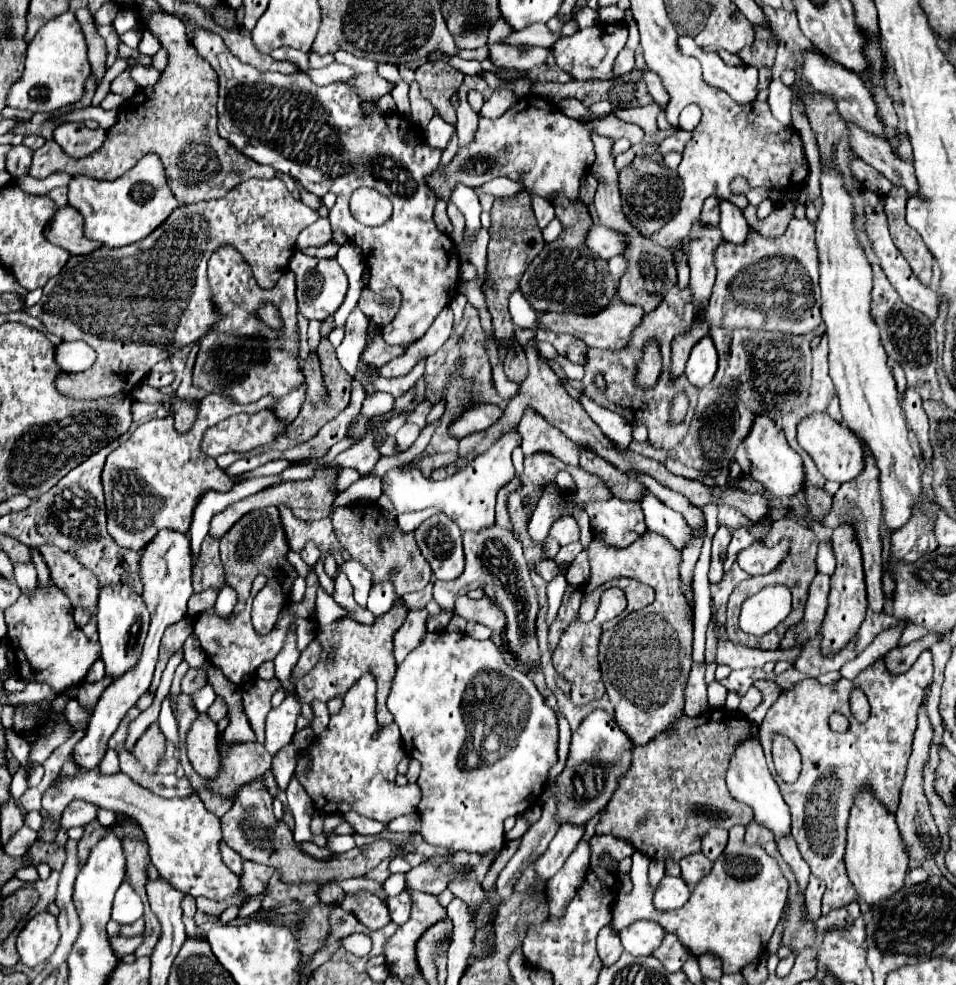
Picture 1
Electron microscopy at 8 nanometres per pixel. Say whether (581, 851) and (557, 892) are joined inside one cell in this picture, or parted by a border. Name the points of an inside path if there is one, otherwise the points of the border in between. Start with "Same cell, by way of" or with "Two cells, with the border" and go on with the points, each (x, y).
Same cell, by way of (558, 895)

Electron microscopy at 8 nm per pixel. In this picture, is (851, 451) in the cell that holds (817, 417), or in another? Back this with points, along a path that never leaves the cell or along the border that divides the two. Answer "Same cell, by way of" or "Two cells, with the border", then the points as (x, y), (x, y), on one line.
Same cell, by way of (831, 433)

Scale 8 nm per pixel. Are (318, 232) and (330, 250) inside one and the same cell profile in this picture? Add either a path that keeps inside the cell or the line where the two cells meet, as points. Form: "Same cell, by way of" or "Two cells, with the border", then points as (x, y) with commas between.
Two cells, with the border (299, 250), (309, 247), (322, 247), (333, 241)

